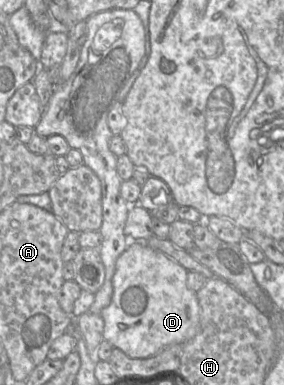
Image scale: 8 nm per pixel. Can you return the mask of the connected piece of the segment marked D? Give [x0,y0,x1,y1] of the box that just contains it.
[101,241,200,358]

